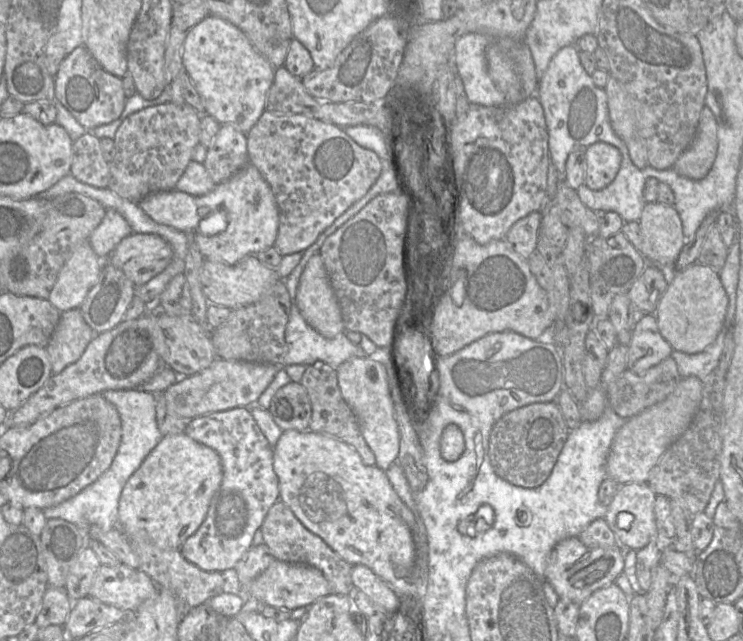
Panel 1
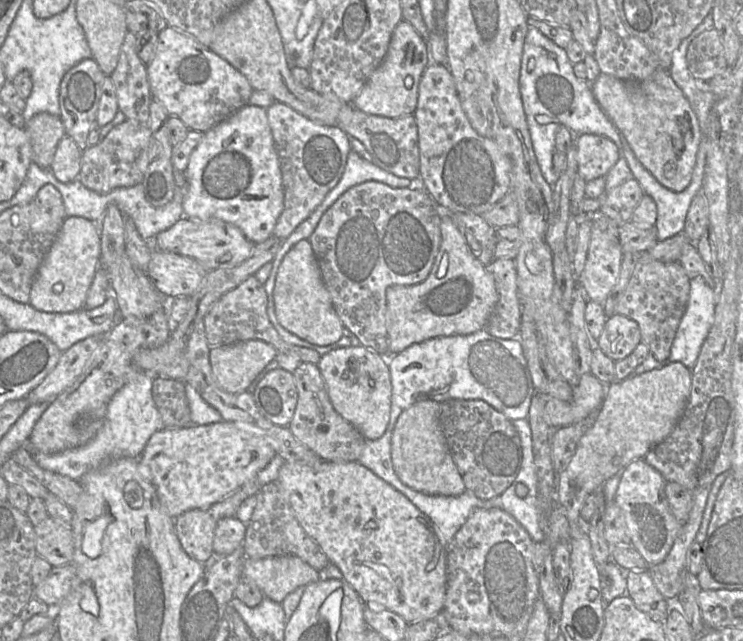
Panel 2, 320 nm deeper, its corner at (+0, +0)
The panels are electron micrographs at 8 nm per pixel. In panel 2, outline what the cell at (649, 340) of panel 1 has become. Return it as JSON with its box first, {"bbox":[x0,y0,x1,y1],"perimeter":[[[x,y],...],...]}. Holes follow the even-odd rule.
{"bbox":[597,314,641,362],"perimeter":[[[620,314],[607,318],[597,339],[598,348],[615,362],[631,355],[639,343],[641,334],[638,324]]]}

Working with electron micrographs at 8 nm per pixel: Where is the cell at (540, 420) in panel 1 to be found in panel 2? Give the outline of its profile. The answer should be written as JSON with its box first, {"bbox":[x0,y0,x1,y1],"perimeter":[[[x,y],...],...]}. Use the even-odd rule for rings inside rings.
{"bbox":[440,399,522,500],"perimeter":[[[451,399],[440,404],[441,429],[466,490],[484,500],[503,493],[522,463],[521,441],[512,421],[483,400]]]}

